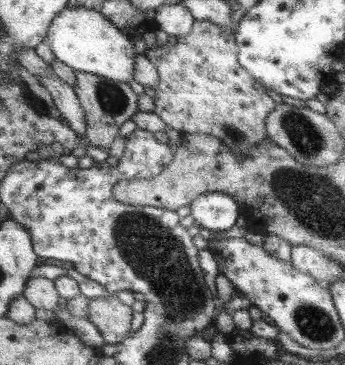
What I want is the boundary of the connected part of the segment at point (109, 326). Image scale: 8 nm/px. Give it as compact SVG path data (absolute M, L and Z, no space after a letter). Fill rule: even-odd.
M115 293L91 300L89 319L101 330L107 344L118 344L131 335L131 321L133 321L133 309L131 306L121 303Z

